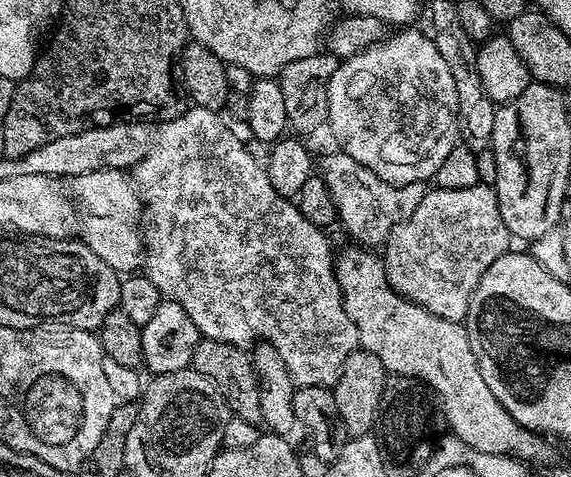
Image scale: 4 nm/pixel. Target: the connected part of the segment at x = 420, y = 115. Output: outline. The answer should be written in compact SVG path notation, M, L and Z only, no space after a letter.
M406 26L395 34L387 35L385 40L379 40L377 44L373 44L370 48L365 48L360 54L356 54L352 58L341 61L336 70L336 74L332 74L332 78L328 82L328 118L326 124L330 132L334 135L334 140L339 149L347 152L352 158L356 158L356 162L360 162L360 166L368 166L368 170L372 170L372 174L376 174L384 182L389 184L411 184L412 182L430 182L434 180L436 170L440 170L445 156L454 149L454 145L459 143L458 135L458 103L456 102L456 82L452 79L452 70L448 70L448 62L444 62L444 58L440 55L440 50L436 50L433 39L425 31L417 32L417 27Z

